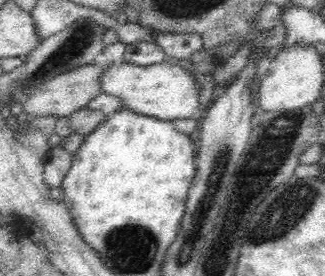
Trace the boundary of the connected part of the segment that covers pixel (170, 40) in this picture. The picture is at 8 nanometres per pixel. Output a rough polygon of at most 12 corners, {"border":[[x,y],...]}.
{"border":[[160,33],[154,43],[167,57],[192,62],[203,48],[196,33]]}

